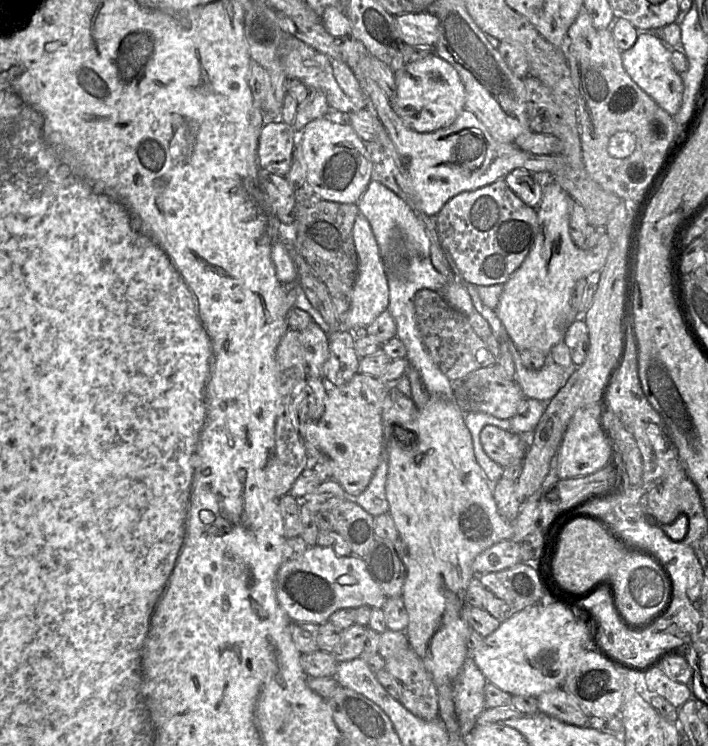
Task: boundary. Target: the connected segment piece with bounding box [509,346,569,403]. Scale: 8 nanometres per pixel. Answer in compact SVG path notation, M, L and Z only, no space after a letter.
M516 346L509 347L515 366L515 380L525 398L547 403L564 386L568 379L565 368L556 363L546 363L540 370L527 369Z

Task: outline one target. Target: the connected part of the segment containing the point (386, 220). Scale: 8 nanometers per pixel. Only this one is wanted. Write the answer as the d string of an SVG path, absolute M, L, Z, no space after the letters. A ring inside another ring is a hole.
M371 180L364 191L363 195L357 202L359 213L366 217L369 221L372 232L377 241L381 257L383 258L385 271L388 280L389 286L389 306L388 311L392 315L397 328L396 336L403 342L406 347L407 355L406 358L410 364L410 368L413 368L418 371L420 377L431 396L439 396L444 398L453 398L454 384L451 382L437 367L433 362L430 354L425 348L422 338L417 326L416 316L415 316L415 306L414 306L414 296L416 292L422 289L429 289L432 291L440 292L445 288L445 281L450 280L456 281L456 279L462 279L458 269L453 262L452 258L448 252L444 252L441 243L438 240L430 240L426 232L426 224L424 222L424 217L427 217L423 214L416 213L405 201L403 201L399 196L393 193L391 190L386 188L384 185L379 183L376 180ZM397 229L401 232L404 240L404 248L401 248L401 251L395 251L394 246L391 245L391 230ZM431 244L435 244L439 249L442 250L443 256L448 264L449 273L441 274L438 272L433 264L431 263L430 258L430 247Z

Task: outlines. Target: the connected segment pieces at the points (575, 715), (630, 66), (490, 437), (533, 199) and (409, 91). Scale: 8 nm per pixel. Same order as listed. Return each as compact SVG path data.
M562 687L542 693L537 697L537 702L538 712L578 727L590 726L590 716Z
M639 32L634 45L621 51L621 60L626 73L637 86L673 117L681 106L683 84L682 76L675 71L671 64L671 53L672 49L653 32Z
M493 425L483 428L480 440L489 458L503 468L523 462L529 447L529 435L519 435Z
M515 169L507 174L503 180L523 203L531 208L537 209L543 195L544 185L540 182L540 176L542 175L544 174L533 174L524 169Z
M434 52L425 59L407 63L395 73L396 96L392 109L403 124L417 133L430 133L450 126L465 109L465 88L456 70Z

